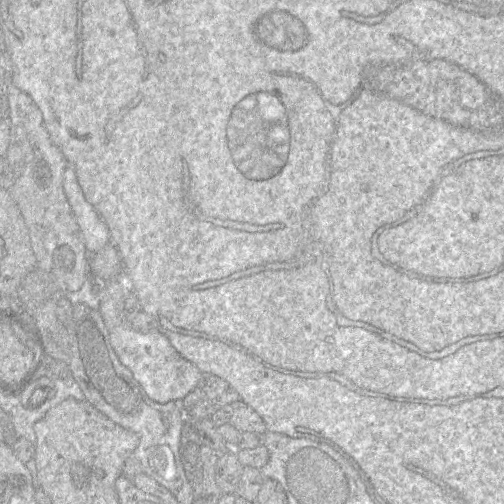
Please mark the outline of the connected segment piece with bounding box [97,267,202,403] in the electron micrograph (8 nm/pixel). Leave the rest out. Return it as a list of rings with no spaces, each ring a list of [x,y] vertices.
[[[124,267],[121,278],[112,278],[105,284],[99,285],[98,310],[107,328],[110,344],[121,363],[132,372],[135,380],[151,400],[157,403],[182,401],[199,387],[202,372],[183,358],[160,331],[141,333],[125,320],[123,308],[128,288]]]

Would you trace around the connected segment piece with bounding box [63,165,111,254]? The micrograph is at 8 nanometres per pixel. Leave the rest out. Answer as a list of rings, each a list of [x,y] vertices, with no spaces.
[[[72,166],[64,170],[63,189],[88,253],[96,253],[111,241],[110,231],[99,211],[85,199]]]

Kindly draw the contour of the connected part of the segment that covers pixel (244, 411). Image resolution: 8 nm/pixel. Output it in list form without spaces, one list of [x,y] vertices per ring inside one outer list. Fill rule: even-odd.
[[[241,400],[217,408],[212,420],[217,426],[229,424],[240,433],[251,432],[263,435],[267,431],[261,416]]]

